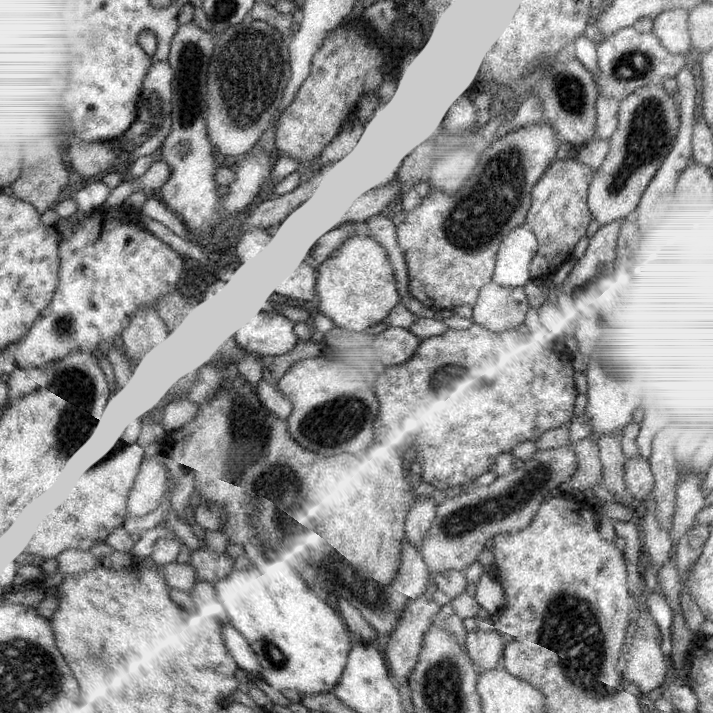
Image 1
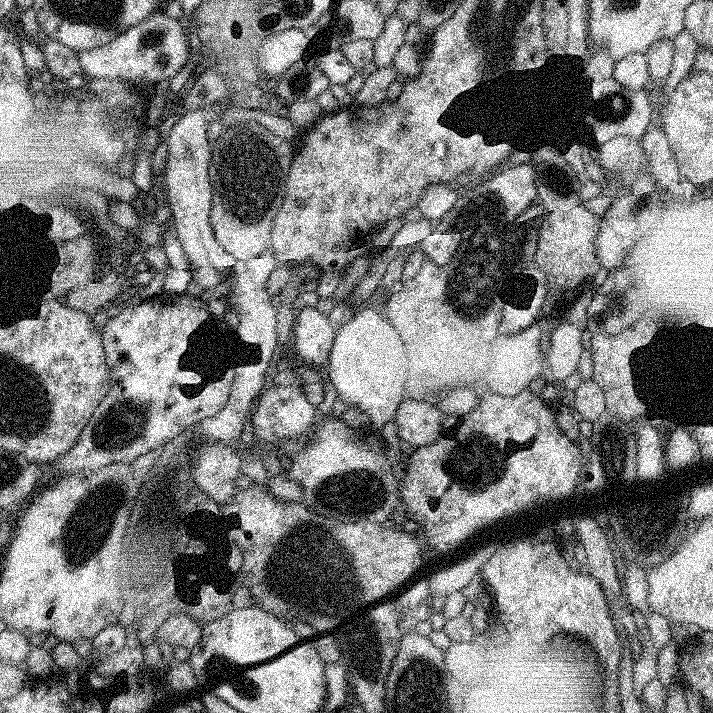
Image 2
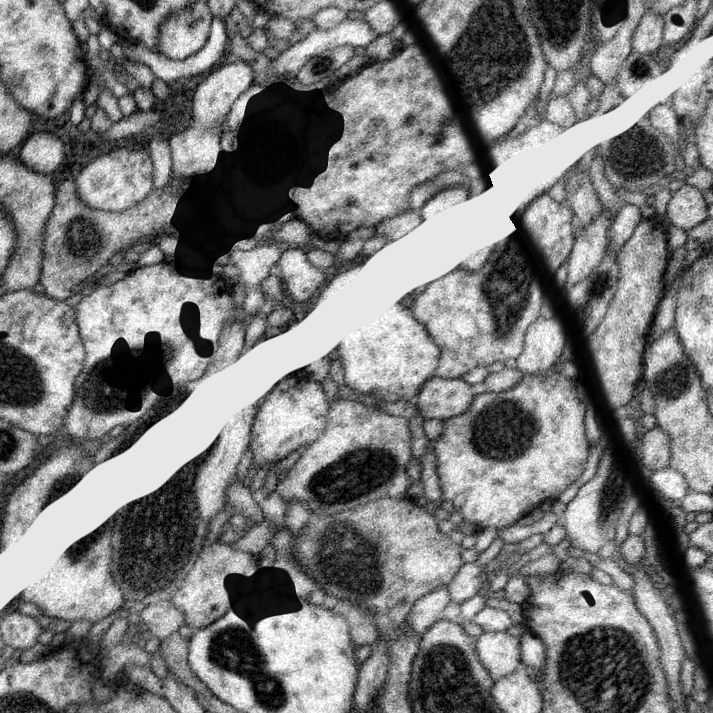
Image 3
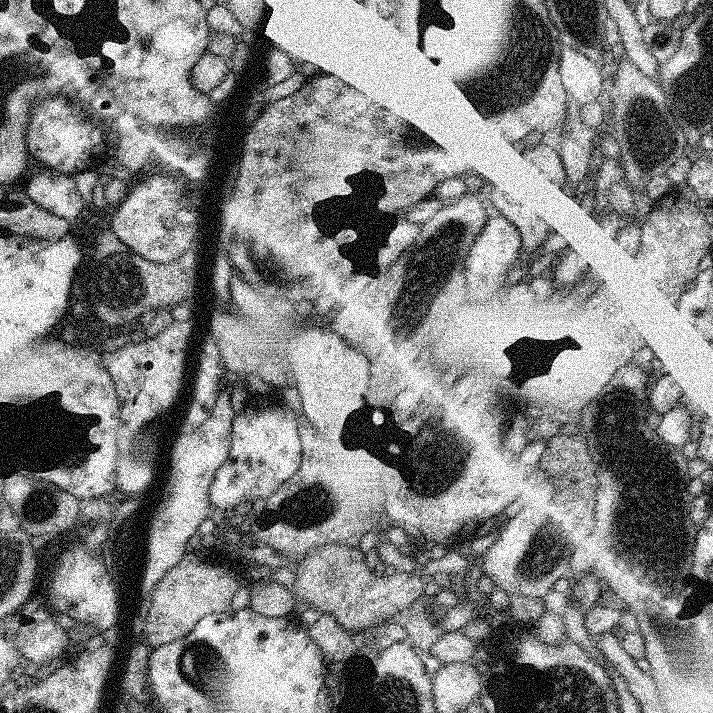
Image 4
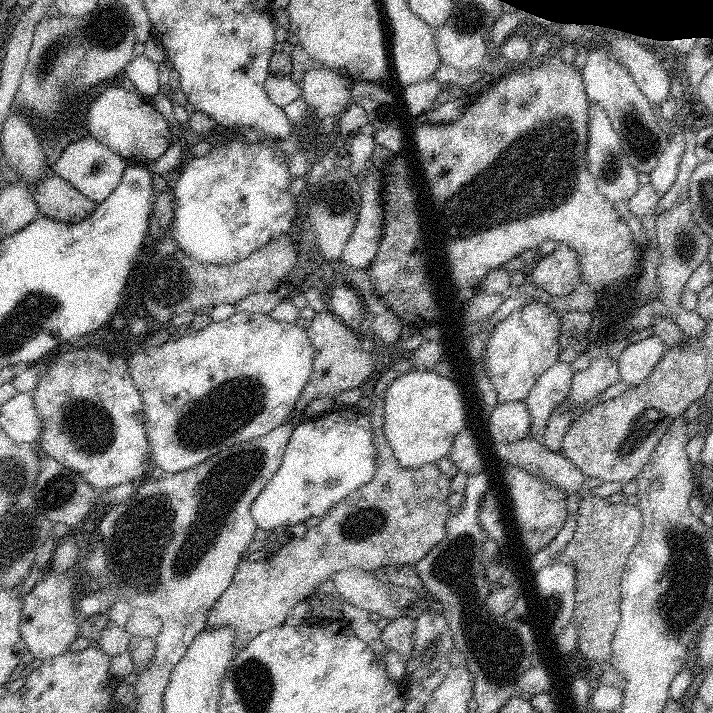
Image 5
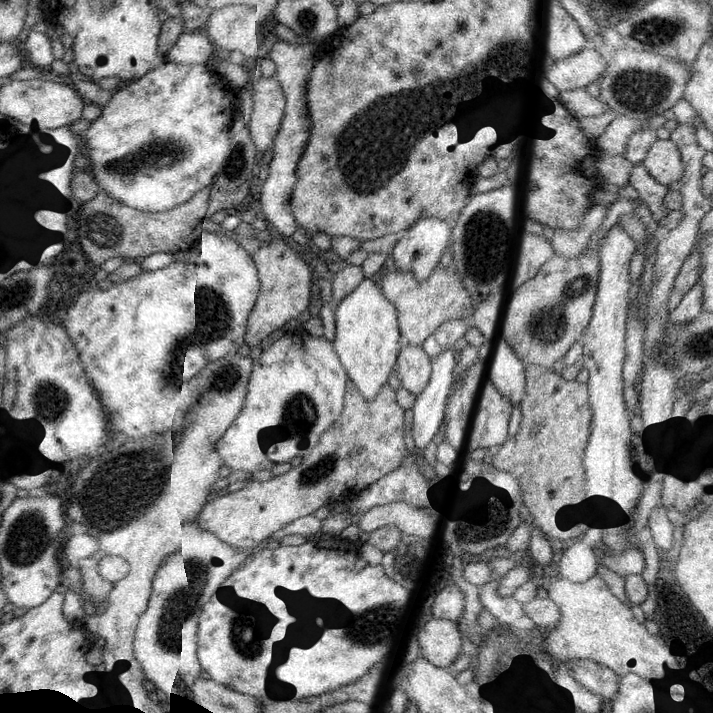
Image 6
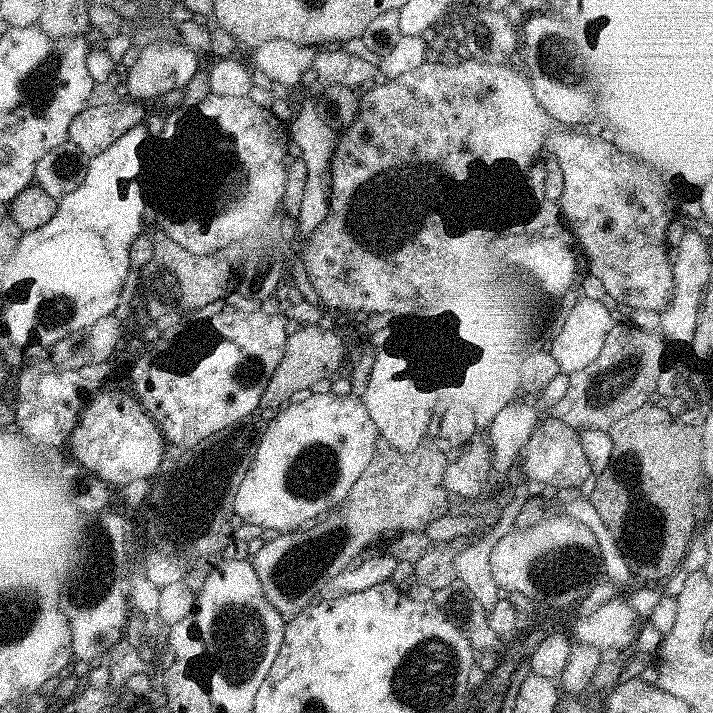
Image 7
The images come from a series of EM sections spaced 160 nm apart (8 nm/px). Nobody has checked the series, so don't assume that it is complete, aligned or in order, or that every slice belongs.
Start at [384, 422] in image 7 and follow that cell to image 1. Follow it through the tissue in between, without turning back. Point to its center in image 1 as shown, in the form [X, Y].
[357, 288]

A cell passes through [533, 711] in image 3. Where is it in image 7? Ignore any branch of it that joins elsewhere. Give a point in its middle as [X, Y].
[537, 701]

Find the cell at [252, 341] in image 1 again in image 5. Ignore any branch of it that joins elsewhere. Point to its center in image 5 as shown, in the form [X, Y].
[329, 457]

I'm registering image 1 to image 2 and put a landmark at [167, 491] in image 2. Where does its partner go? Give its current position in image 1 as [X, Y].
[148, 423]

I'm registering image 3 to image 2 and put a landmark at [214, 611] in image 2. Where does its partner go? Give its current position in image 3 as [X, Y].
[216, 597]

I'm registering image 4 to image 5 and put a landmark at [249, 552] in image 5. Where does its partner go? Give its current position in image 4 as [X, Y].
[207, 543]

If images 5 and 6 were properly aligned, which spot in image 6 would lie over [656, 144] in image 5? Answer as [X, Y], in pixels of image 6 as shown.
[559, 20]

